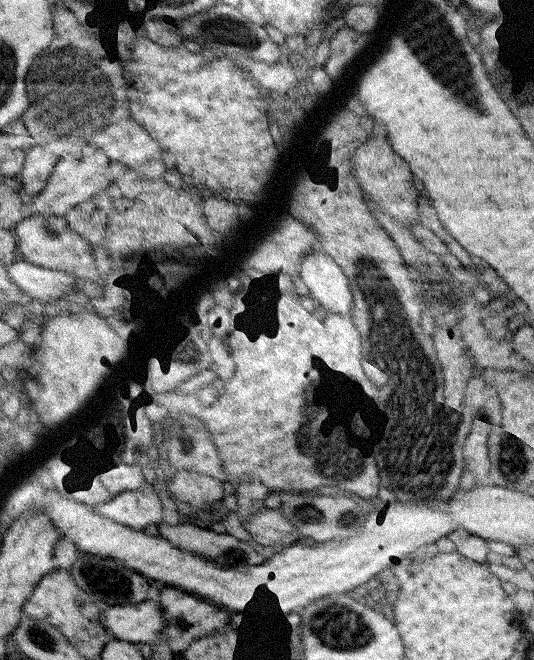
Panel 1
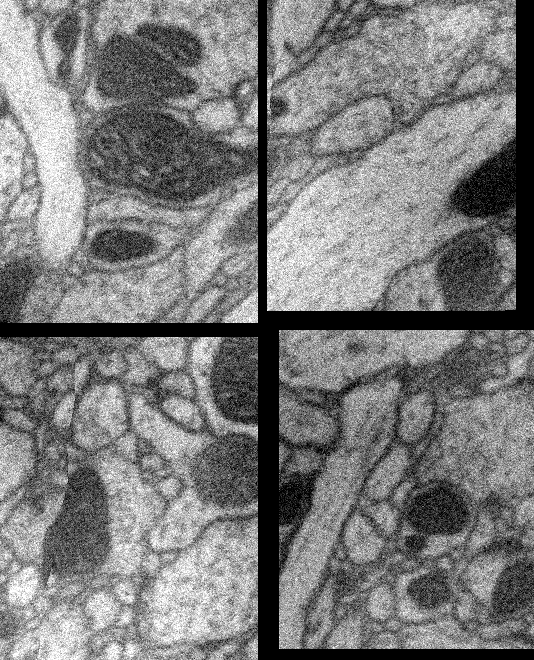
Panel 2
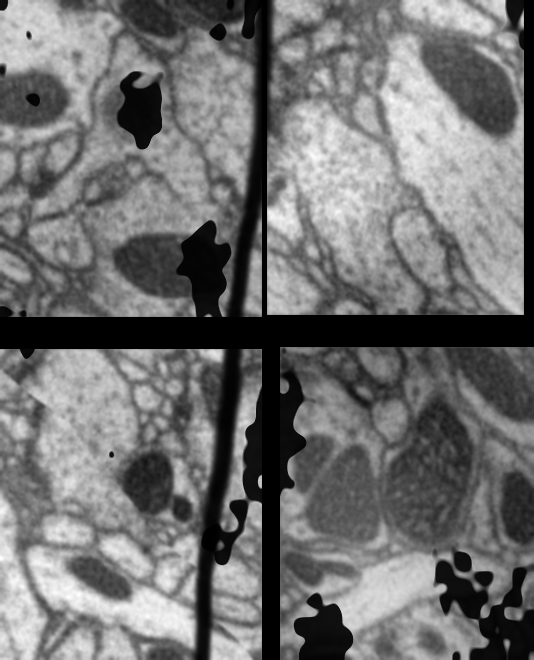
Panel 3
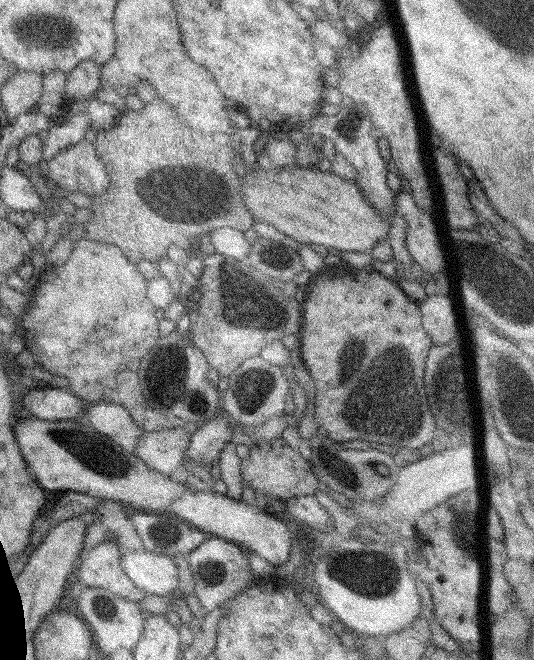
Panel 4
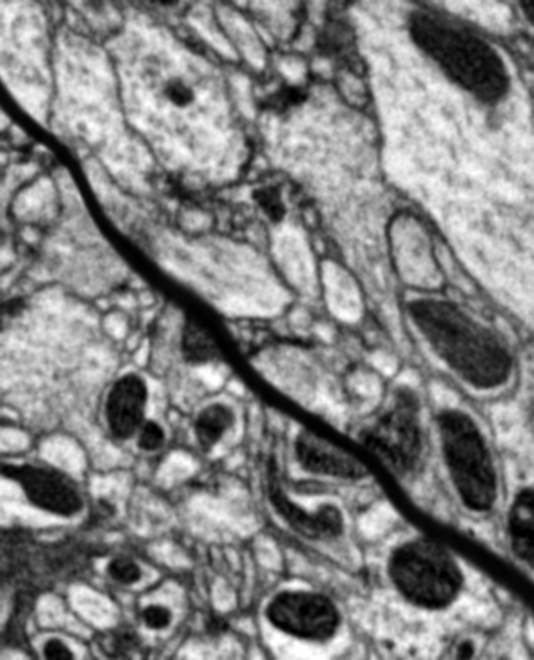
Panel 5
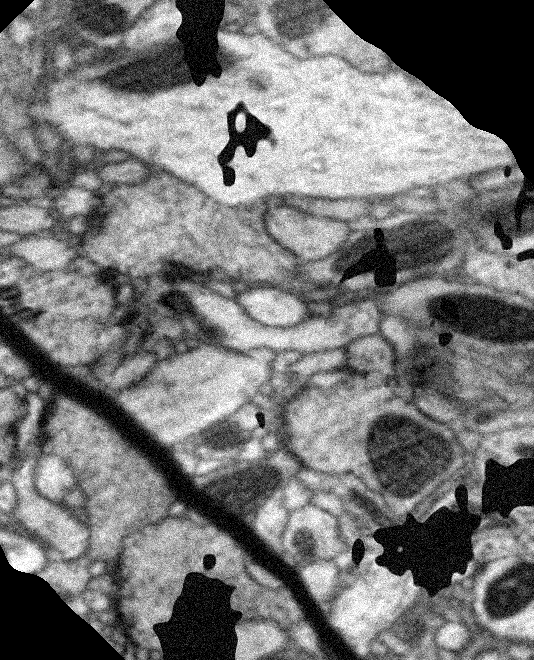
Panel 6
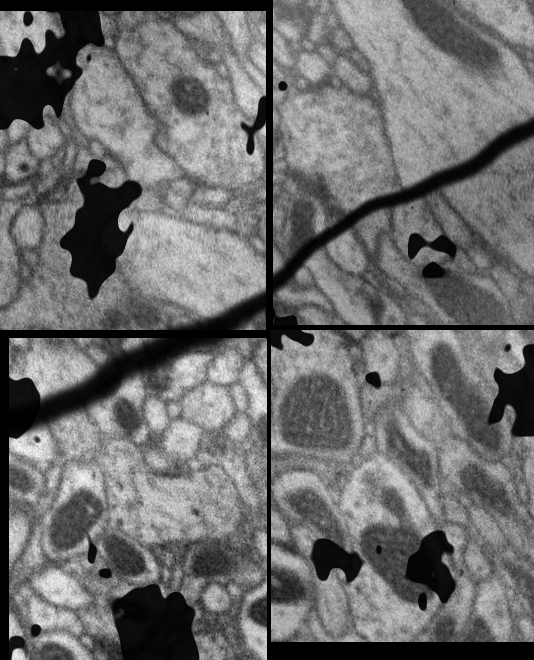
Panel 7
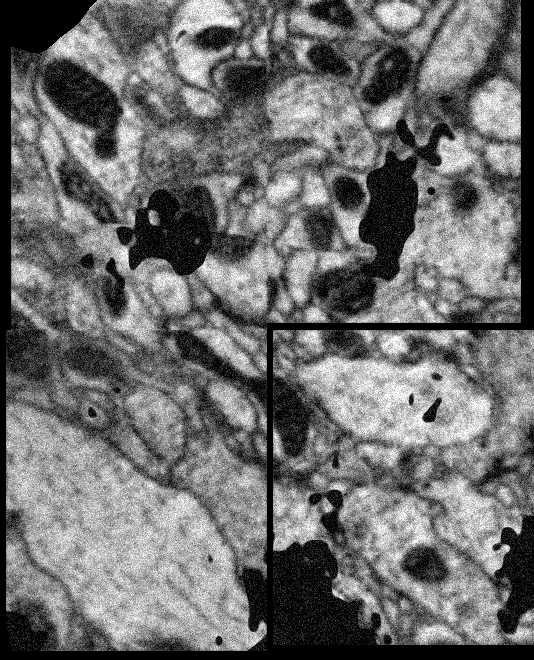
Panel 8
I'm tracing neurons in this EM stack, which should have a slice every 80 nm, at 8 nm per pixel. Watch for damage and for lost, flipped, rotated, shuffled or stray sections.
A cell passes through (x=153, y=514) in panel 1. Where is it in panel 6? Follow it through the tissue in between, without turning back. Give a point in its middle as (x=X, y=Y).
(x=313, y=583)

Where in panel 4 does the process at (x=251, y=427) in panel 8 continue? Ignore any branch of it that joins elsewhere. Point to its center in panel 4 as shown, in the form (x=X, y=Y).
(x=430, y=251)

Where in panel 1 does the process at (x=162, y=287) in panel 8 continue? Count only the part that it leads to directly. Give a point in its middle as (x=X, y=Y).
(x=342, y=335)

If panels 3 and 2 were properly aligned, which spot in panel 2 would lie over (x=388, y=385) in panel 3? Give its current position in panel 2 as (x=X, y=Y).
(x=250, y=113)

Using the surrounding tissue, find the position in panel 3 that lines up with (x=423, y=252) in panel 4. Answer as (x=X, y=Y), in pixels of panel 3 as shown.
(x=372, y=355)

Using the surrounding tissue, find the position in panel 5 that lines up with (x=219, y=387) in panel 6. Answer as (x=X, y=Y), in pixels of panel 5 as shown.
(x=230, y=288)

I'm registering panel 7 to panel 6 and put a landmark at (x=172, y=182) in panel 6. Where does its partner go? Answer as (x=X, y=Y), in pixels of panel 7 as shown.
(x=382, y=125)

